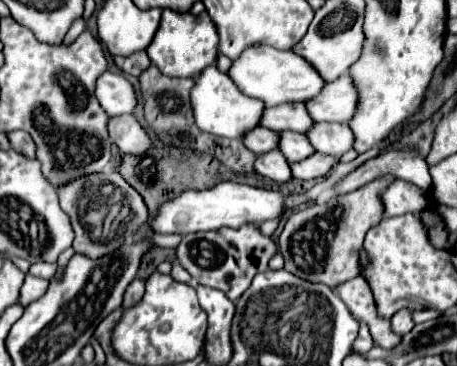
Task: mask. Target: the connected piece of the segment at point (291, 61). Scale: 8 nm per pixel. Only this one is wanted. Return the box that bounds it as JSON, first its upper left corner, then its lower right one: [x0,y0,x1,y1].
[229,46,325,106]

